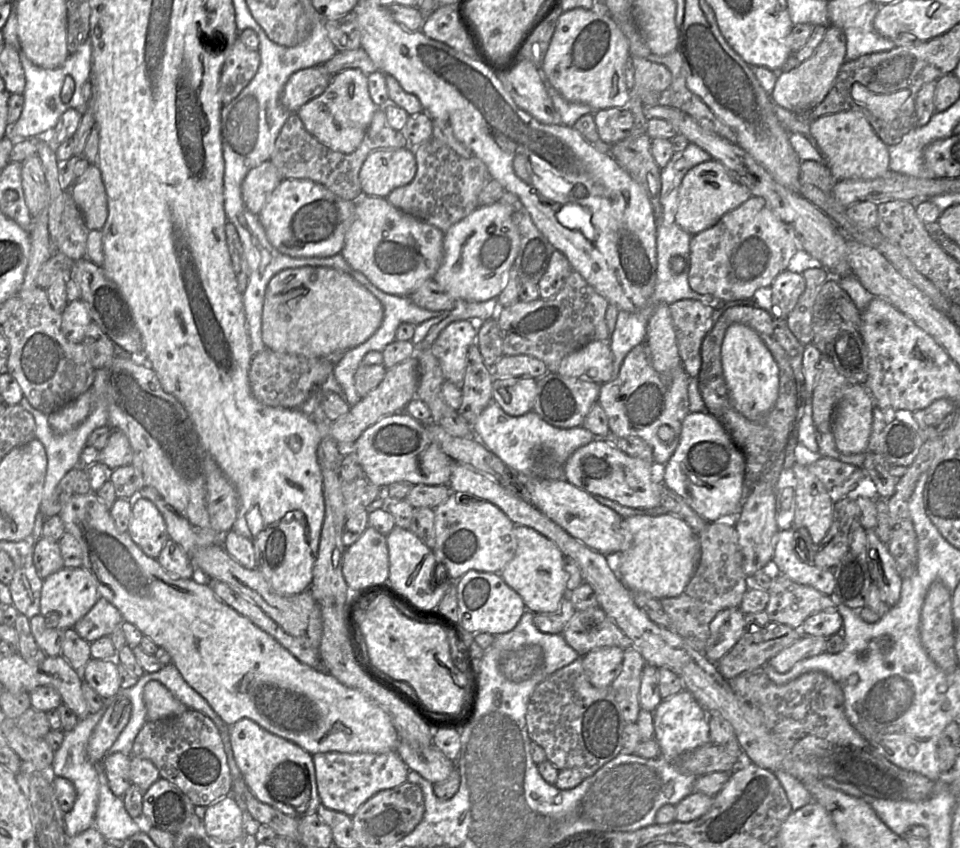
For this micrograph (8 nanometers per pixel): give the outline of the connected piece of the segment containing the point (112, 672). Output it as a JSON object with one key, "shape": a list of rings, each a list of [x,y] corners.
{"shape":[[[91,658],[81,671],[82,679],[102,698],[112,698],[121,690],[117,664],[116,659]]]}

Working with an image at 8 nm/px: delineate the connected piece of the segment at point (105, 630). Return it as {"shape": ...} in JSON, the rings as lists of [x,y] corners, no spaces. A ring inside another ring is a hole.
{"shape":[[[99,597],[91,610],[76,622],[73,629],[89,643],[110,636],[121,625],[119,610],[103,597]]]}

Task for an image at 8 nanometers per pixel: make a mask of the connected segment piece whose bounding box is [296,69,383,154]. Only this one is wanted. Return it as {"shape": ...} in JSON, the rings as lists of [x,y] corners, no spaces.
{"shape":[[[346,69],[333,75],[325,91],[301,106],[296,114],[306,131],[320,143],[332,150],[349,154],[355,151],[361,144],[374,113],[378,108],[383,107],[377,107],[373,103],[368,90],[367,75],[358,69]]]}

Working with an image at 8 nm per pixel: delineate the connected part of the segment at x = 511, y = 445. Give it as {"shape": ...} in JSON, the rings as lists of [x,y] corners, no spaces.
{"shape":[[[494,401],[483,410],[471,427],[474,432],[471,438],[477,438],[519,477],[536,477],[546,480],[565,480],[564,465],[568,458],[578,448],[589,444],[595,439],[595,436],[582,426],[558,428],[546,423],[534,411],[518,417],[509,416]]]}

